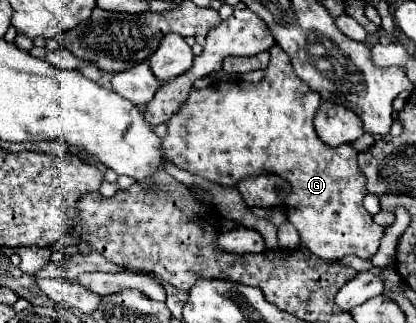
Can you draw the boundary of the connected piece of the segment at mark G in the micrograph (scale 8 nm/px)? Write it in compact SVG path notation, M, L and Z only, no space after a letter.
M273 47L271 63L265 69L265 79L261 83L219 83L207 89L193 89L187 103L167 123L163 155L179 169L201 175L223 187L235 187L245 177L275 173L291 185L291 193L285 199L285 215L295 225L301 235L301 243L309 247L311 253L327 261L339 261L347 255L371 259L379 249L385 229L373 223L371 215L363 207L363 199L369 191L363 175L359 175L357 151L351 145L329 147L317 139L313 117L319 109L321 95L311 91L293 73L289 57L281 47Z

